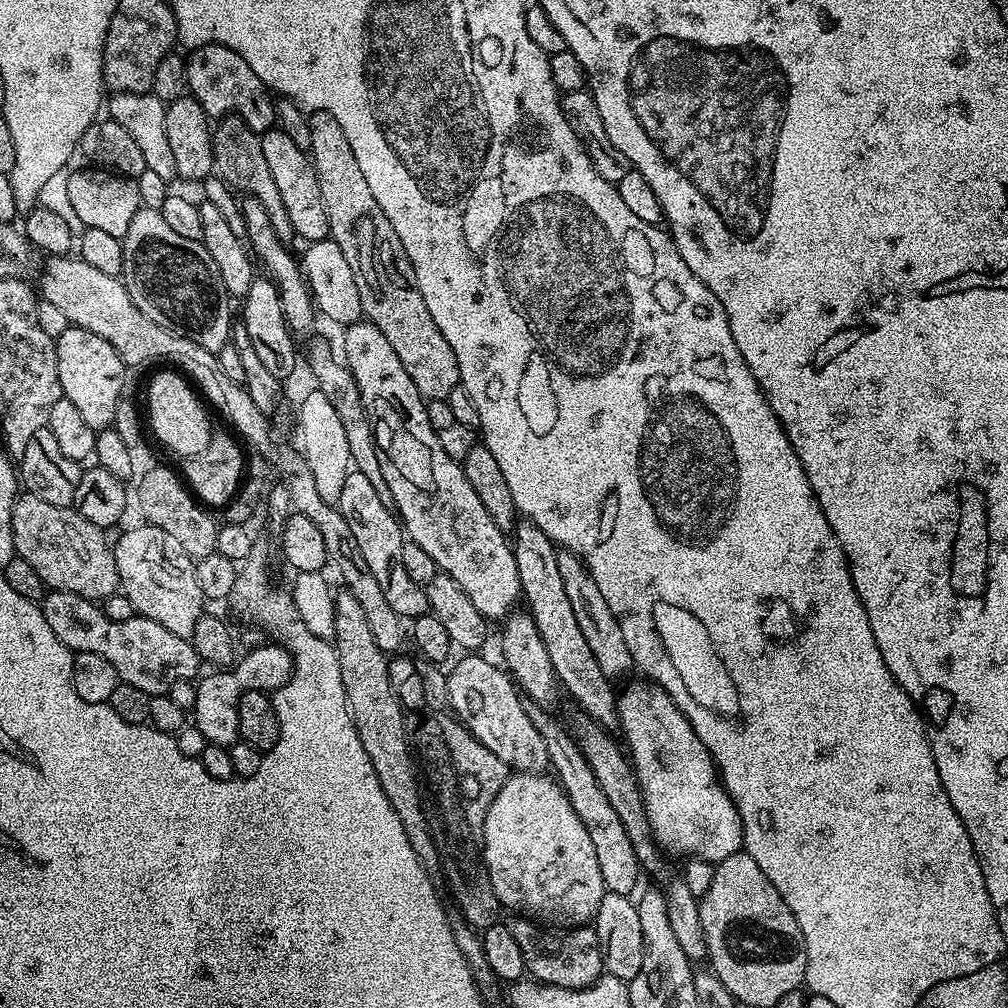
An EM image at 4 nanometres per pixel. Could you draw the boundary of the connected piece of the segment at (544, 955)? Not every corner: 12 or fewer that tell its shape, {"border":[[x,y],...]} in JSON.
{"border":[[506,925],[531,979],[591,988],[605,975],[595,927]]}

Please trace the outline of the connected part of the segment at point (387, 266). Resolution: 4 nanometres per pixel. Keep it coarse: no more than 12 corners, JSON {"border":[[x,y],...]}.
{"border":[[308,116],[328,234],[425,401],[454,350],[337,120]]}

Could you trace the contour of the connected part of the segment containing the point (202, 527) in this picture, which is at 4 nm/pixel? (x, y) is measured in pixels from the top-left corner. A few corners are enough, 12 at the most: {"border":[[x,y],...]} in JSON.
{"border":[[149,467],[134,500],[193,558],[218,527],[177,469]]}

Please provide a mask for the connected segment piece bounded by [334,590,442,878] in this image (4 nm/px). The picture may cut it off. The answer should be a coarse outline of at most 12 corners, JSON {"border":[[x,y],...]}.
{"border":[[334,596],[334,647],[362,750],[426,874],[424,814],[406,709],[362,602]]}

